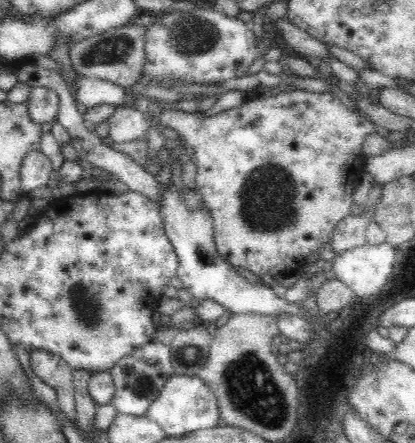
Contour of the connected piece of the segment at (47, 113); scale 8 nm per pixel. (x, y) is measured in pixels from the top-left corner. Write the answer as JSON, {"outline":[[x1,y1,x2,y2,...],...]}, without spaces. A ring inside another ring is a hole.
{"outline":[[36,85,31,87,26,103,29,117,34,124,51,122,57,118,59,96,49,86]]}

